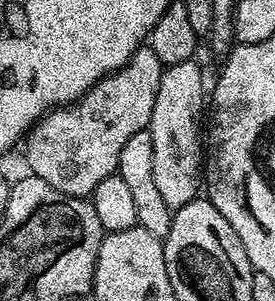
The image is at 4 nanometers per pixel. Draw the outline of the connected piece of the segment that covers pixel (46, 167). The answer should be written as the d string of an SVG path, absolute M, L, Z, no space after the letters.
M149 46L136 48L133 56L129 59L128 64L124 64L119 70L115 70L110 76L105 76L99 82L95 82L95 86L91 86L86 90L85 95L80 100L76 100L73 104L66 104L63 108L54 108L52 112L46 112L32 128L29 129L24 137L25 144L25 164L30 173L39 178L43 178L43 182L47 182L47 186L55 186L55 190L59 190L68 196L80 196L82 198L92 197L95 186L99 186L99 182L103 182L103 178L114 175L119 166L119 154L123 154L123 146L135 134L146 131L151 122L151 110L155 110L155 94L159 94L159 78L163 67L159 58L155 56L155 52Z

